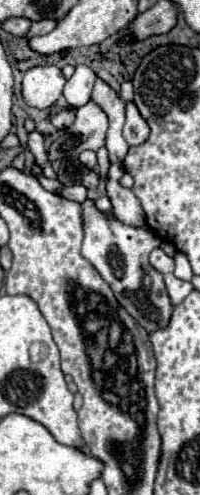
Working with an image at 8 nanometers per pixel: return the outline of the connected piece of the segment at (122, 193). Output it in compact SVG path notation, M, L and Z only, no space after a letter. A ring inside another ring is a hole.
M111 164L107 178L107 196L113 202L113 214L117 220L129 226L145 226L145 212L137 196L119 184L119 178L125 174L121 164Z

